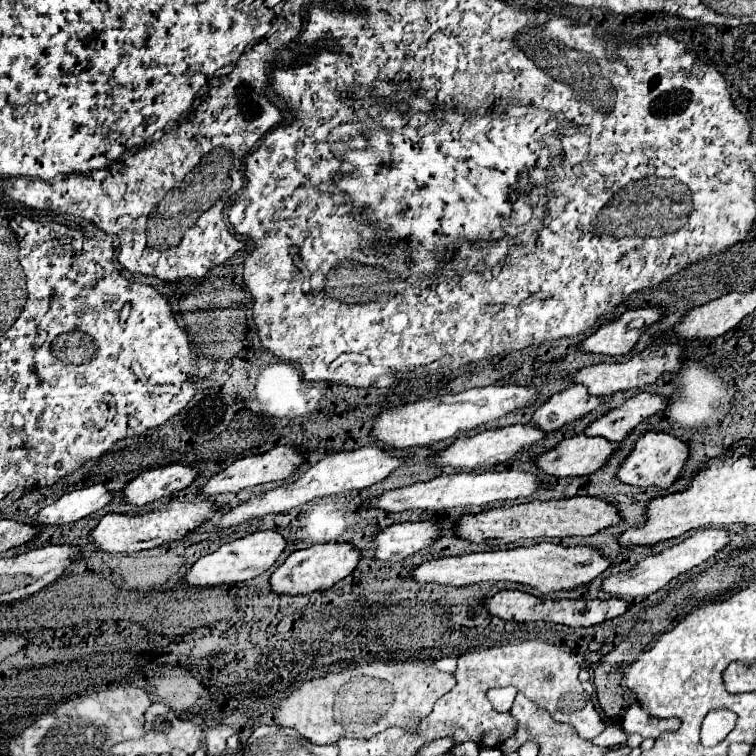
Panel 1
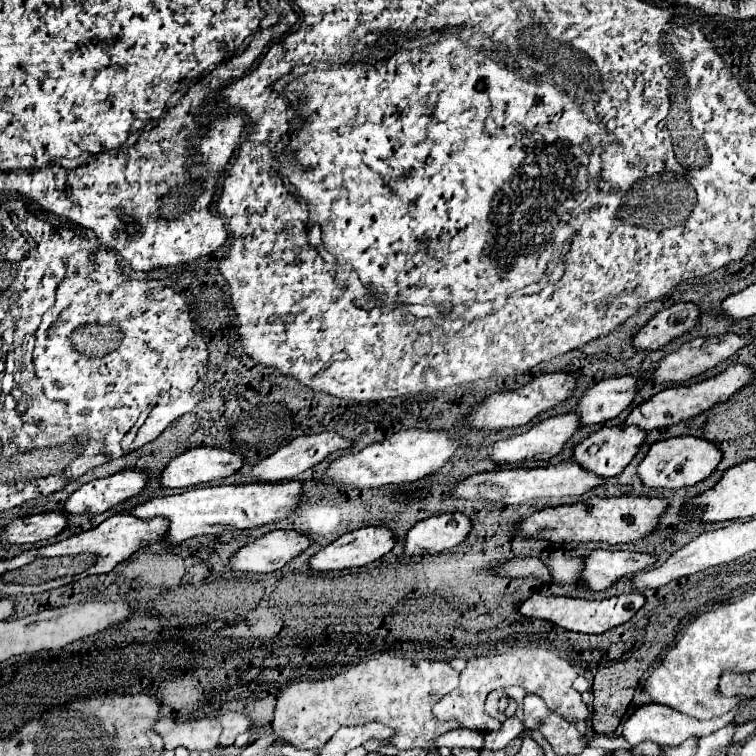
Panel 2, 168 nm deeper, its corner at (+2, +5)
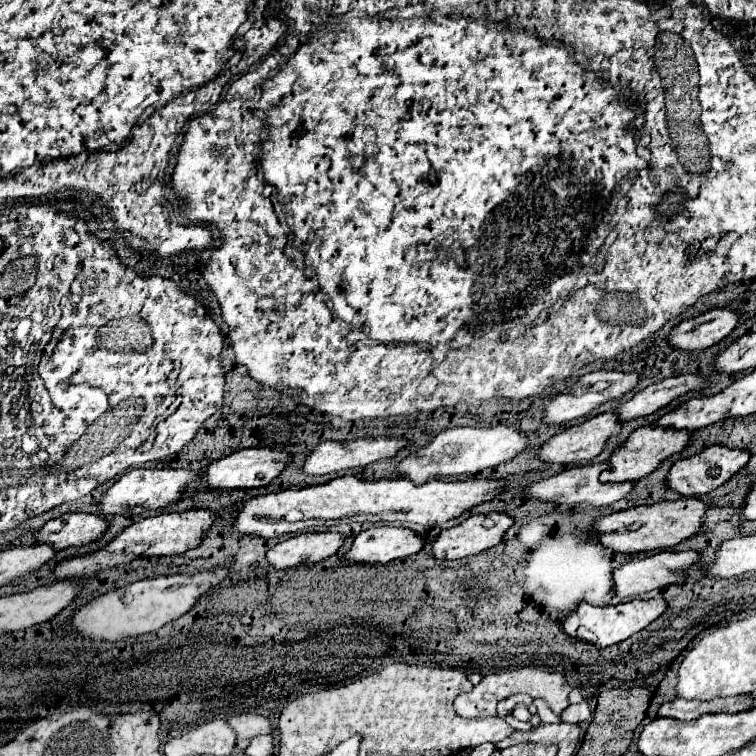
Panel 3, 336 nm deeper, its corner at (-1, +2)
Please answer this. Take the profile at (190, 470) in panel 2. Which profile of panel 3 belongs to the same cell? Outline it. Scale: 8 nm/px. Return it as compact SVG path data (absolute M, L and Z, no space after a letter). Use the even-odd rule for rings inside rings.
M254 447L254 449L236 451L230 457L224 457L218 461L212 461L202 475L212 489L254 489L254 487L270 485L276 477L282 475L282 471L290 461L292 461L292 455L288 451Z

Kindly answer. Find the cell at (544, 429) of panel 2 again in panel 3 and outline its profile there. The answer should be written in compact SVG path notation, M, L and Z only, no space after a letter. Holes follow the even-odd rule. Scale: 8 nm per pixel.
M602 413L596 415L582 425L574 425L550 441L538 451L538 457L548 463L580 463L590 461L602 453L606 441L622 431L622 421L616 413Z

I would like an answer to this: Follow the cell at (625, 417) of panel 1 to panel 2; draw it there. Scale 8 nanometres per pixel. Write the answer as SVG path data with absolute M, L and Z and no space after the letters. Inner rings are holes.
M735 364L735 366L729 366L723 374L715 376L715 378L709 378L705 382L699 382L699 384L693 384L693 386L675 386L675 388L665 388L661 390L659 394L655 394L653 398L641 402L639 406L635 406L627 420L619 426L619 428L627 428L627 426L637 426L637 428L643 428L645 432L653 430L655 426L669 426L669 424L677 424L681 420L687 420L691 416L697 416L699 412L719 404L719 402L725 402L731 394L735 394L741 386L749 384L753 380L753 370L749 366L743 366L743 364Z

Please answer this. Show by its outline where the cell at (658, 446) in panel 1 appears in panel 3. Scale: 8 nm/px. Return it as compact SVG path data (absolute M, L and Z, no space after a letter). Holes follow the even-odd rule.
M714 445L714 447L708 447L690 459L682 459L682 461L674 463L674 467L668 473L668 485L670 485L670 489L678 491L682 497L698 497L698 495L710 493L710 491L718 489L720 485L724 485L740 469L744 469L748 465L748 461L750 461L750 451Z

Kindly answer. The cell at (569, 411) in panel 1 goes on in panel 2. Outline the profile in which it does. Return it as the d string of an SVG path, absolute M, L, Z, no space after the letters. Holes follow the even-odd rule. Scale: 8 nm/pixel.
M633 376L609 378L591 384L577 400L575 414L581 424L597 424L619 416L635 398L637 380Z

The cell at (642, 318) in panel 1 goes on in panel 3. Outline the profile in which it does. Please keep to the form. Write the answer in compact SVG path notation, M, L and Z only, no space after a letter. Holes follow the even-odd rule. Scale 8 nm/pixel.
M712 309L700 317L682 321L670 333L670 345L684 351L708 349L726 339L740 323L740 313L734 309Z

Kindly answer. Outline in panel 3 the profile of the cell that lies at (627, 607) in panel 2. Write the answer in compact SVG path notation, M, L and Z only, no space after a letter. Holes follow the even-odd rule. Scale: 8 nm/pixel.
M632 599L632 601L620 603L620 605L614 605L614 607L592 607L592 605L588 605L588 603L580 603L580 605L578 605L578 609L576 609L570 617L566 617L566 619L562 621L562 627L564 627L564 631L566 631L568 635L578 637L578 639L582 639L582 637L578 635L578 629L586 629L586 631L594 633L594 635L596 635L596 643L594 643L594 645L596 645L598 649L604 649L604 647L616 645L616 643L620 643L620 641L624 641L624 639L628 639L630 635L634 635L634 633L638 633L638 631L646 629L646 627L648 627L652 621L656 621L656 619L658 619L666 609L668 609L668 603L666 603L664 599L648 599L648 601Z

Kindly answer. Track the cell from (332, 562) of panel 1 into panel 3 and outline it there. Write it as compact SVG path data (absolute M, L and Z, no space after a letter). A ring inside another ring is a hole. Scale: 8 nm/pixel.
M374 527L354 539L346 559L356 563L390 563L422 551L424 545L426 539L406 527Z

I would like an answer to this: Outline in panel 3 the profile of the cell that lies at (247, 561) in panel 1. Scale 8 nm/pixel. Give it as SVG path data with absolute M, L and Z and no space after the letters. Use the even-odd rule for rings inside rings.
M304 533L278 543L266 553L266 559L276 569L288 569L302 563L320 563L332 557L344 545L340 533Z

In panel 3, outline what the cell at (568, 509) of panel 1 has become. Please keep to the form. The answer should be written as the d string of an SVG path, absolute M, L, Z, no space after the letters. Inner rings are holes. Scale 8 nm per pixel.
M680 499L680 501L662 501L656 505L640 505L628 511L618 511L612 515L602 517L594 523L594 529L600 529L600 539L604 547L622 553L640 553L652 549L668 549L674 547L702 531L704 513L708 511L710 503L700 499Z

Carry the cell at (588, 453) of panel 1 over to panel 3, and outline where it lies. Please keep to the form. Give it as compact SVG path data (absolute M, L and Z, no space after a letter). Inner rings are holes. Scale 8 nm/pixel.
M650 425L650 427L640 427L638 431L634 431L628 439L628 443L624 447L620 447L612 459L610 465L612 469L606 469L600 479L602 481L614 481L614 483L622 483L622 481L638 481L646 475L650 475L652 471L656 471L660 467L662 461L666 461L668 457L672 457L674 453L680 453L688 447L692 439L692 431L682 431L682 429L674 429L674 427L660 427L660 425Z

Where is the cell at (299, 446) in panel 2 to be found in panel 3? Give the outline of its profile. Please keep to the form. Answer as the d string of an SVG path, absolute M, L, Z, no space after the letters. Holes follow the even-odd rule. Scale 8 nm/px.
M404 437L326 441L308 455L304 471L310 475L328 475L354 467L366 467L374 461L396 457L396 453L408 445L410 443Z

